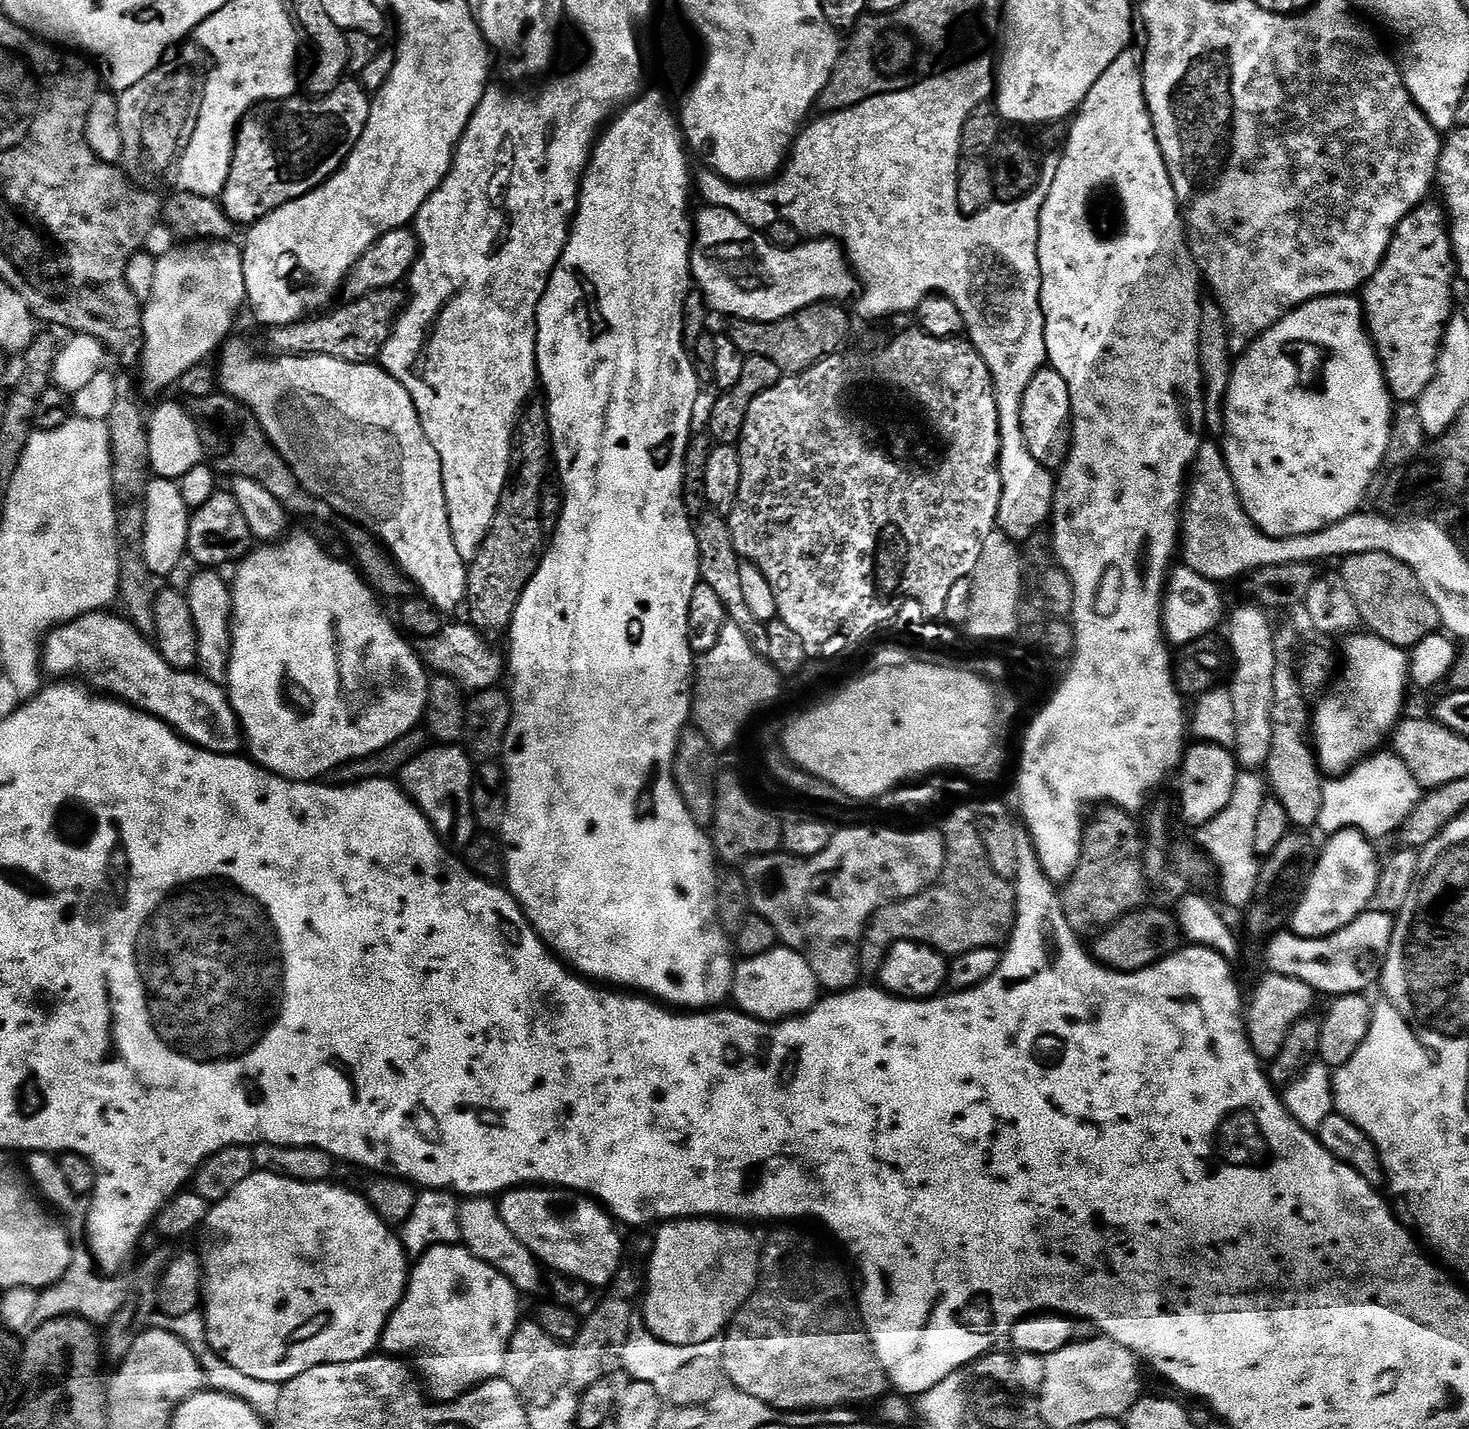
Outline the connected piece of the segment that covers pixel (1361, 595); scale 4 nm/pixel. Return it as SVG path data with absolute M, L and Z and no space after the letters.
M1381 552L1345 556L1338 571L1346 582L1346 590L1350 590L1350 598L1354 598L1354 606L1358 606L1358 614L1363 627L1371 635L1382 638L1399 648L1411 650L1416 647L1418 642L1422 642L1422 638L1437 635L1441 631L1438 606L1434 606L1434 602L1430 602L1430 598L1426 598L1426 590L1422 590L1422 582L1418 582L1418 578L1414 578L1414 570L1410 570L1410 566L1398 562L1398 558L1390 558L1390 554Z

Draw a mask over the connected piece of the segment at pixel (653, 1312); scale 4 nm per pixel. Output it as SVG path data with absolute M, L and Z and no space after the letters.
M689 1218L686 1220L673 1220L664 1222L655 1229L656 1240L651 1241L650 1255L647 1257L648 1272L646 1268L646 1291L642 1296L642 1316L644 1312L643 1327L647 1328L652 1335L657 1336L663 1344L672 1344L675 1348L682 1346L694 1346L702 1342L710 1342L717 1339L731 1324L737 1312L746 1301L752 1297L752 1292L756 1288L756 1283L760 1280L760 1258L762 1255L761 1245L756 1244L756 1240L747 1232L745 1225L740 1222L725 1222L719 1218Z

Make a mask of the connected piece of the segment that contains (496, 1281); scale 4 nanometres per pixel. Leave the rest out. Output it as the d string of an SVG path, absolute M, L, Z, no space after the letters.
M434 1246L411 1265L408 1287L384 1327L383 1351L397 1358L408 1358L411 1352L420 1356L414 1368L422 1380L424 1375L427 1395L436 1402L457 1400L469 1388L493 1379L492 1332L496 1370L504 1370L509 1340L520 1322L518 1299L513 1284L467 1248Z

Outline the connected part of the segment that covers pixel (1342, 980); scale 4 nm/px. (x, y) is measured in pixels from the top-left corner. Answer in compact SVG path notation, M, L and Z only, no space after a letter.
M1369 910L1358 918L1354 918L1354 922L1350 922L1342 930L1329 936L1306 938L1296 935L1291 930L1278 932L1267 941L1268 949L1264 952L1264 960L1268 963L1267 971L1269 973L1277 972L1286 978L1298 978L1298 982L1306 982L1306 986L1310 986L1313 993L1325 992L1328 998L1367 993L1369 991L1367 988L1371 984L1373 987L1379 981L1380 972L1384 969L1384 959L1390 950L1392 941L1393 923L1393 913Z

